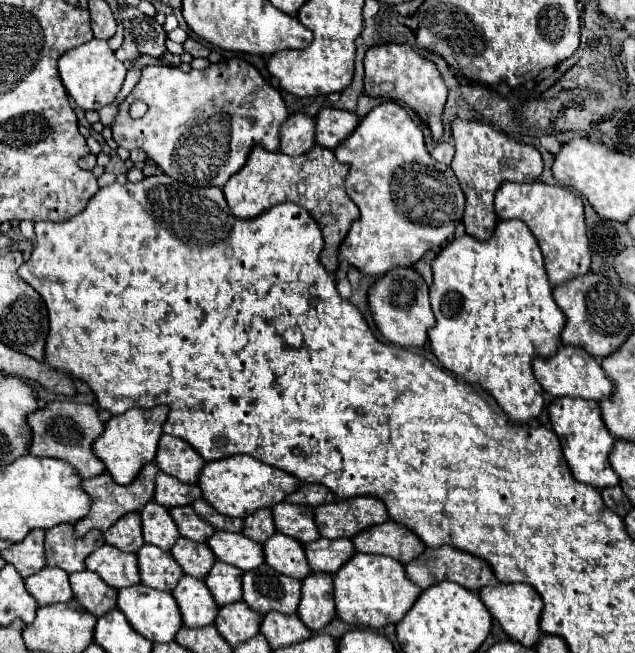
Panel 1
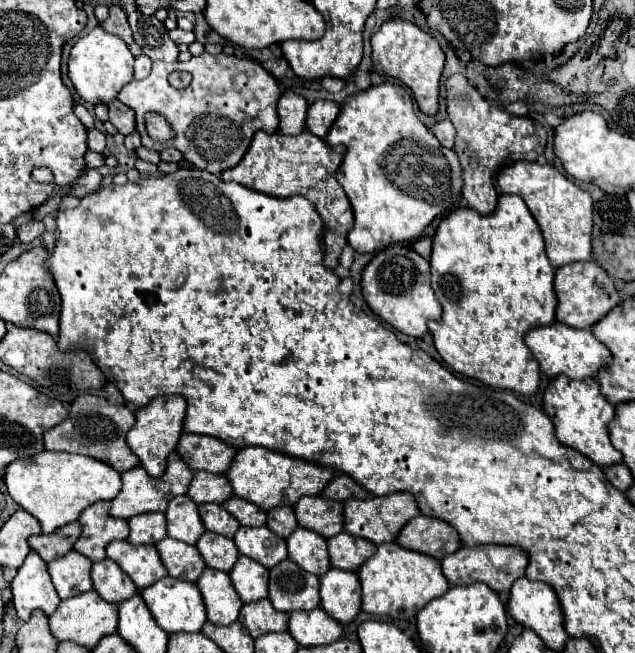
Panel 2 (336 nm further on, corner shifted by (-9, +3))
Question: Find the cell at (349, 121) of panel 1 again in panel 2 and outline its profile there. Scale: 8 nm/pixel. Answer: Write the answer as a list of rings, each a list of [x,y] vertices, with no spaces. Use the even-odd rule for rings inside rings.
[[[323,99],[315,101],[307,111],[307,129],[323,139],[329,133],[335,119],[339,117],[339,111],[341,105],[335,101],[323,101]]]

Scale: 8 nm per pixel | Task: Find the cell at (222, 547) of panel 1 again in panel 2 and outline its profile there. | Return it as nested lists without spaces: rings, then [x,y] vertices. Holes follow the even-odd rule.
[[[239,527],[233,541],[241,555],[251,557],[267,569],[287,559],[285,539],[277,537],[267,527]]]

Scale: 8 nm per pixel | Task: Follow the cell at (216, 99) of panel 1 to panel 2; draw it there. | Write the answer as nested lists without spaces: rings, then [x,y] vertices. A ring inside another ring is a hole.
[[[201,53],[191,57],[187,63],[155,61],[149,77],[127,83],[117,99],[135,111],[137,131],[141,133],[141,141],[147,149],[161,151],[165,147],[175,147],[183,153],[183,159],[197,169],[223,173],[243,159],[253,135],[259,129],[265,133],[277,133],[279,97],[281,89],[275,77],[267,73],[261,63],[225,53]],[[173,71],[189,71],[193,75],[191,85],[185,89],[173,89],[167,81],[169,73]],[[147,113],[163,115],[175,131],[175,137],[169,141],[153,141],[145,129]]]

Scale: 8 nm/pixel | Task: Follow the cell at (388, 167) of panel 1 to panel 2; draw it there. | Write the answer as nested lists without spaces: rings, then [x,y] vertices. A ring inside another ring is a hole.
[[[381,83],[381,85],[375,85],[375,87],[369,87],[365,93],[357,93],[357,95],[351,95],[343,105],[341,105],[341,117],[333,123],[333,129],[327,133],[325,137],[327,145],[345,145],[347,147],[347,153],[345,153],[345,159],[343,159],[343,165],[339,167],[339,181],[351,201],[351,207],[353,207],[353,215],[355,215],[355,225],[353,229],[349,231],[347,235],[347,241],[349,245],[359,251],[359,253],[377,253],[389,245],[395,245],[395,243],[415,243],[421,233],[425,231],[425,227],[437,217],[437,215],[443,215],[447,213],[449,209],[455,207],[455,203],[459,201],[461,197],[461,189],[463,189],[463,173],[461,173],[461,165],[459,165],[459,159],[455,155],[455,151],[451,149],[445,149],[437,139],[435,135],[419,121],[419,117],[415,115],[415,109],[413,109],[413,99],[409,95],[409,91],[401,85],[395,85],[395,83]]]

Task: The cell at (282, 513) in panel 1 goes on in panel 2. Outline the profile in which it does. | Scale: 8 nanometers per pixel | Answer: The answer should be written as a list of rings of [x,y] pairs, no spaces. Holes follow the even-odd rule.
[[[301,497],[301,501],[297,501],[293,509],[301,527],[311,529],[325,539],[331,539],[343,531],[343,505],[339,501],[321,497]]]

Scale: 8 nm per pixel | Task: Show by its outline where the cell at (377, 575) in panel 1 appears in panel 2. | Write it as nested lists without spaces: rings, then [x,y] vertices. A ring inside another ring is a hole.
[[[381,543],[377,547],[377,553],[359,567],[357,575],[363,587],[361,609],[365,613],[391,619],[415,619],[415,615],[431,599],[441,597],[449,589],[449,583],[441,573],[441,565],[437,559],[403,549],[397,543]]]

